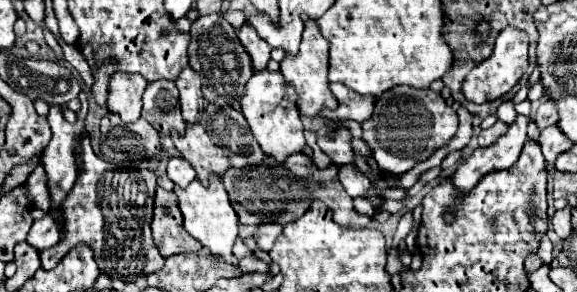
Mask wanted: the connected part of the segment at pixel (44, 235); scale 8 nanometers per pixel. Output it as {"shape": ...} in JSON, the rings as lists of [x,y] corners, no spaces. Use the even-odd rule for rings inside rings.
{"shape":[[[45,215],[43,219],[33,221],[31,231],[29,231],[29,235],[27,235],[27,243],[29,243],[31,247],[35,247],[37,251],[51,249],[51,247],[55,247],[55,243],[59,243],[57,223],[51,219],[51,215]]]}

